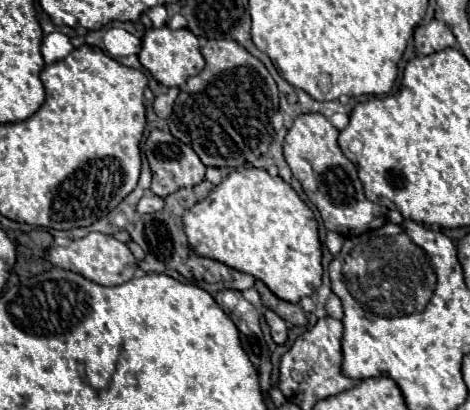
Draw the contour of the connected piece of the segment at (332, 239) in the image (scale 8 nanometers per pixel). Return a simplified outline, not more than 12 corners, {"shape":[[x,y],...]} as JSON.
{"shape":[[333,231],[327,233],[325,245],[335,257],[341,251],[343,237]]}

